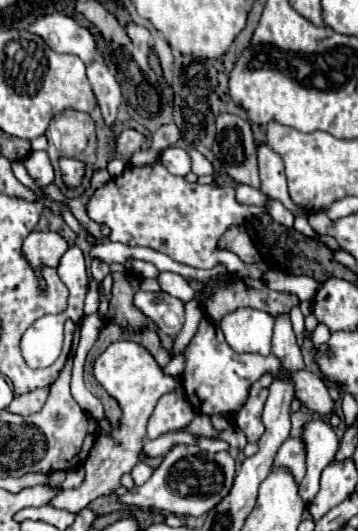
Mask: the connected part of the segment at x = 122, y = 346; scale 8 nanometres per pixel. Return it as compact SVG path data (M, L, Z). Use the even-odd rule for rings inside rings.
M132 340L112 342L96 360L94 376L106 388L106 392L120 402L124 414L122 414L120 428L112 428L114 430L112 438L104 438L104 436L96 438L94 448L90 450L84 462L84 468L86 468L84 482L78 488L62 490L50 500L50 506L58 510L68 510L72 514L86 508L92 500L100 496L112 496L120 488L122 474L130 472L132 466L138 462L138 452L146 436L146 424L156 402L160 400L162 394L170 392L176 386L176 380L158 366L154 356L142 344L136 344Z

